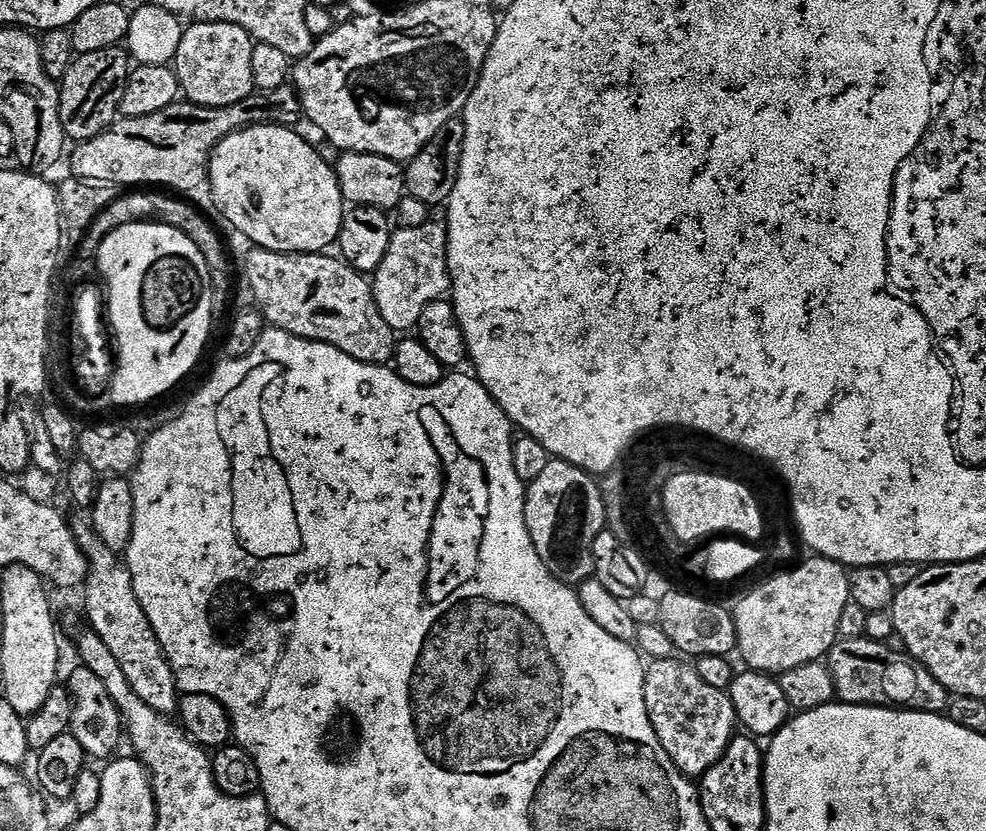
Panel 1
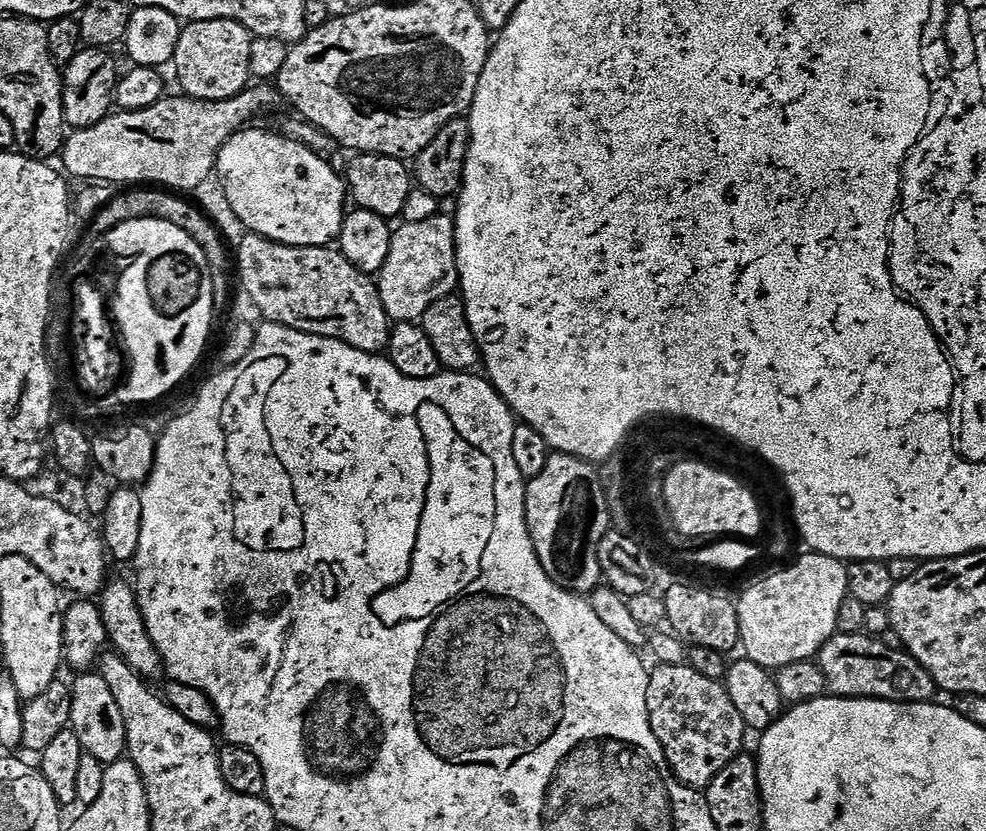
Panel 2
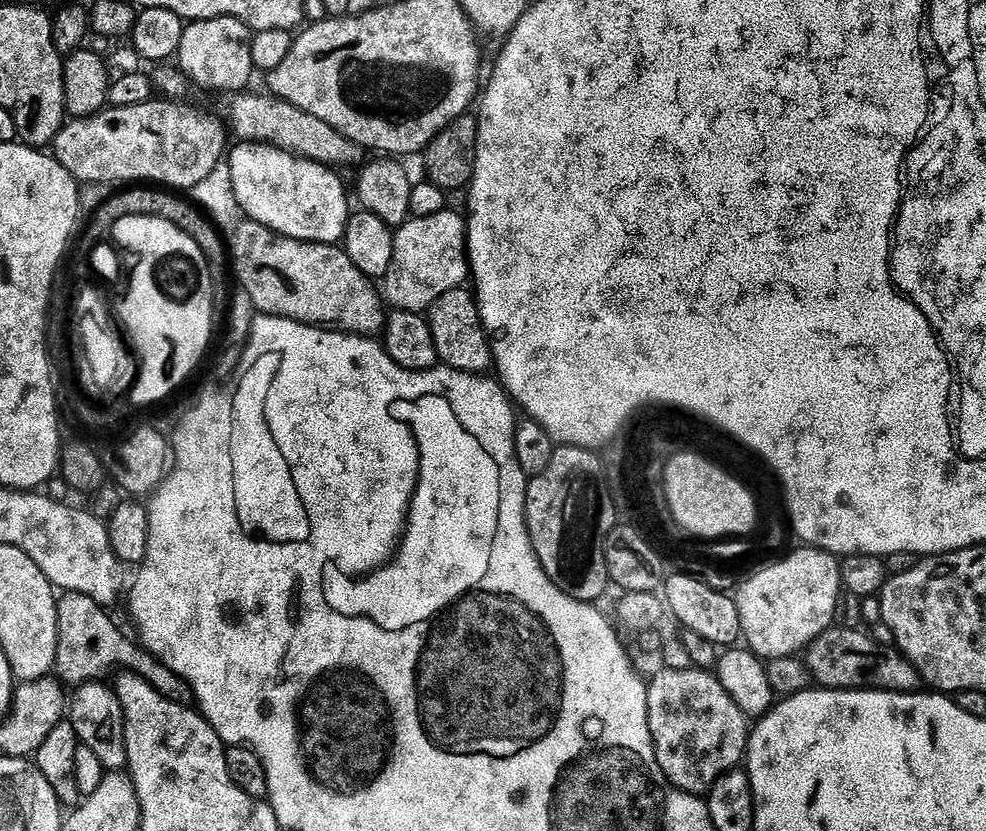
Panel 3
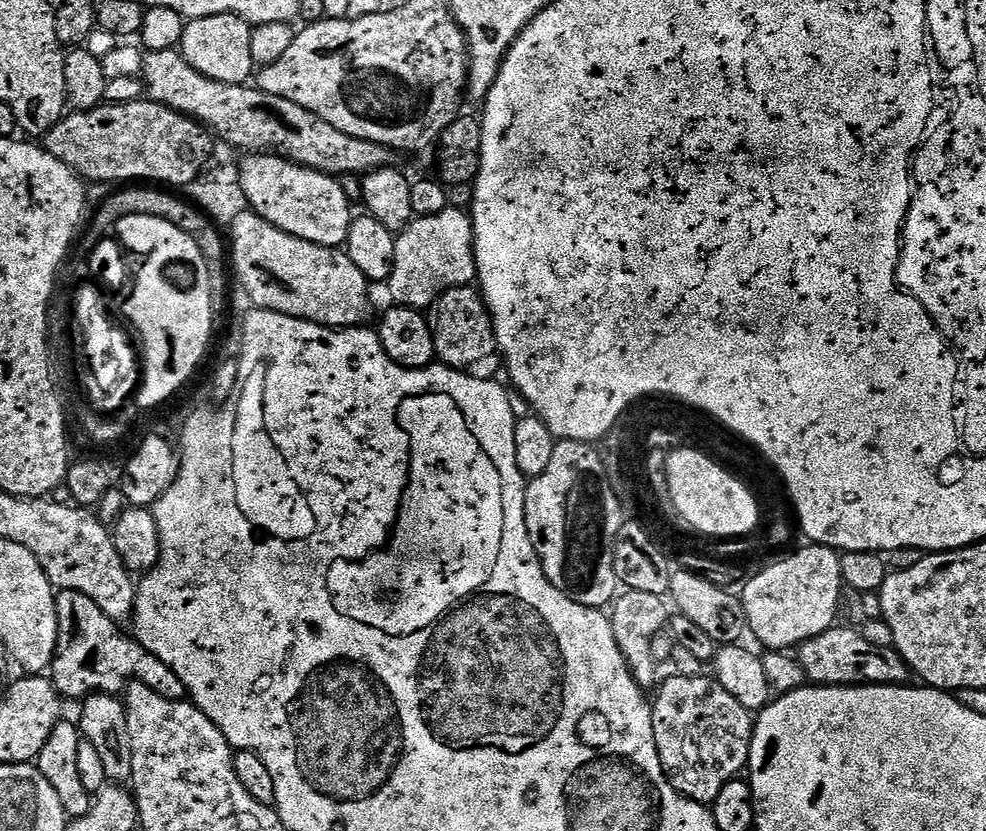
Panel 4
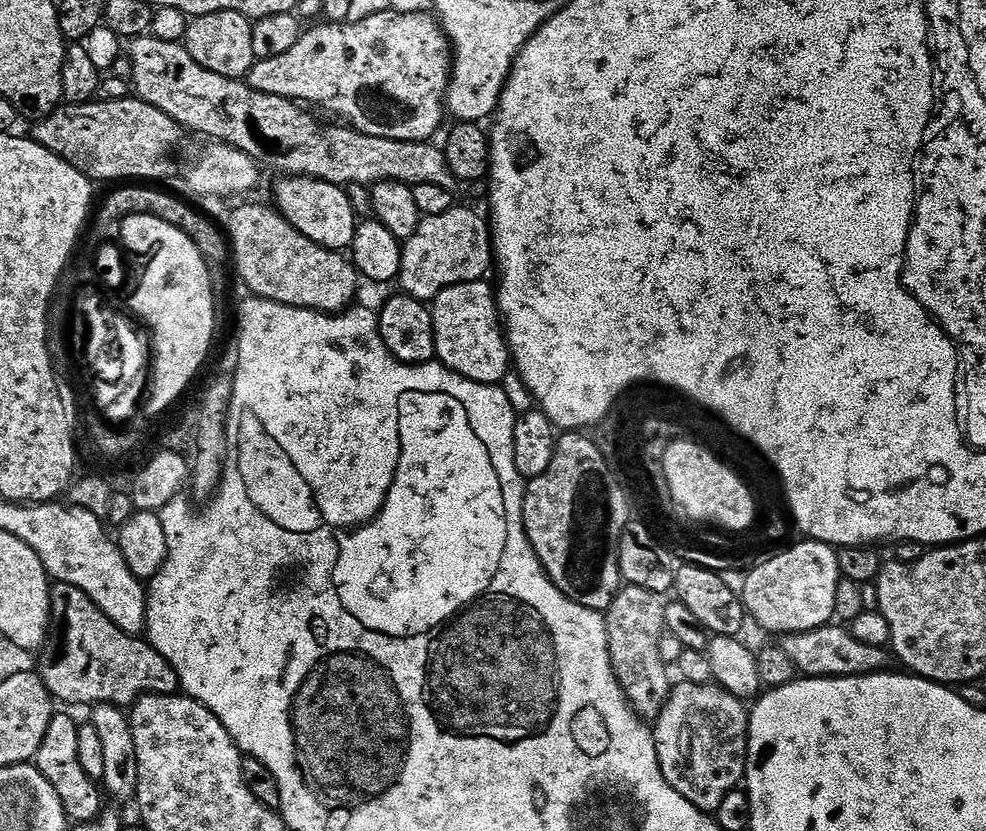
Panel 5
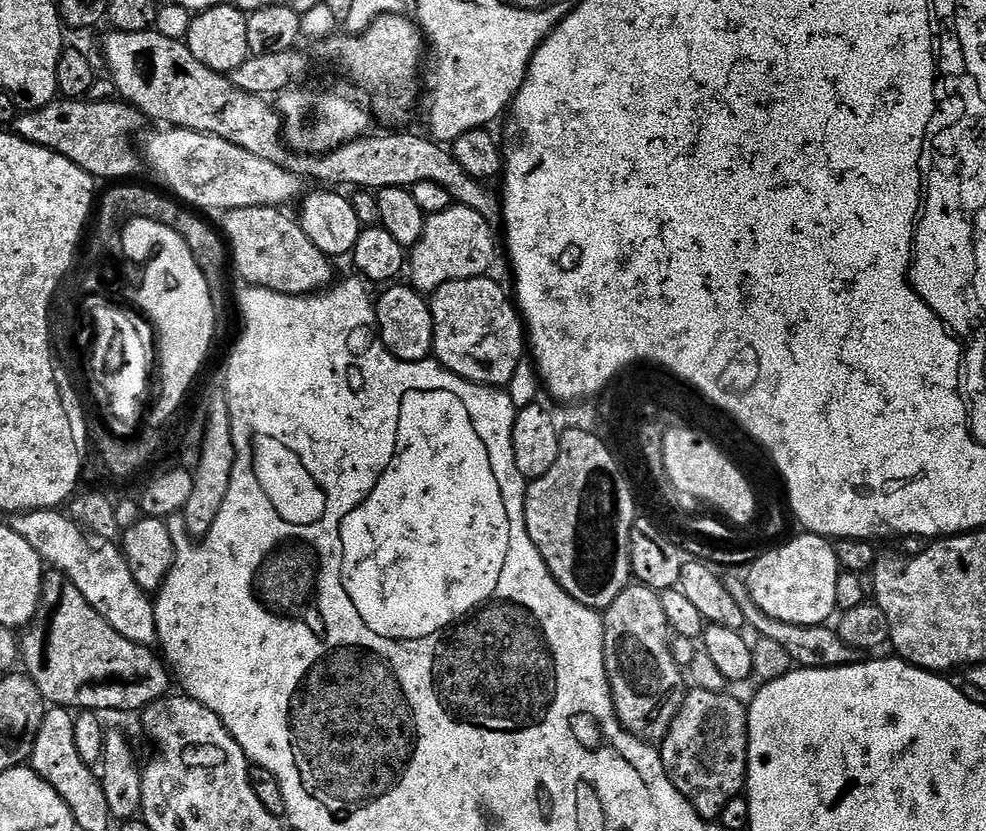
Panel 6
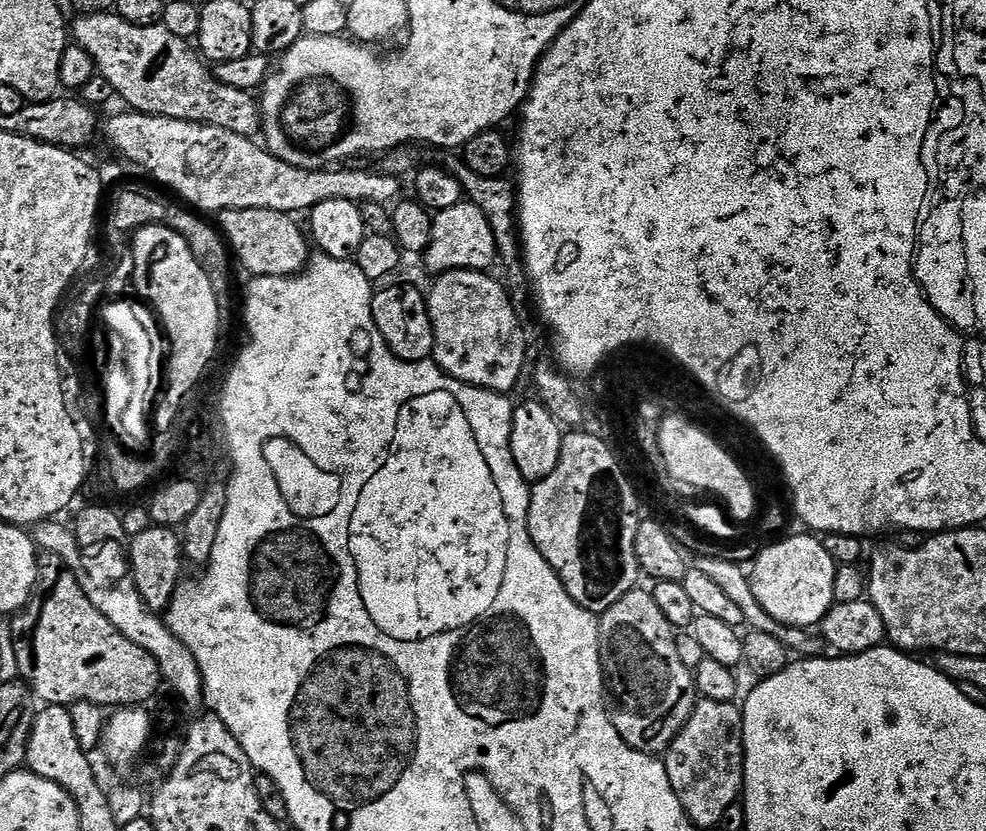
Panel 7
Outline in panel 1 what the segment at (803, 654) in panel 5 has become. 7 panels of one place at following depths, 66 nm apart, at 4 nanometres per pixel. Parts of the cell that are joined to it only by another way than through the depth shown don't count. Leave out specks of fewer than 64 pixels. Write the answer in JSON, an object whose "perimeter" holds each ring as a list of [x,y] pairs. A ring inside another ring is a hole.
{"perimeter":[[[867,635],[840,638],[828,651],[826,663],[834,674],[837,695],[843,703],[903,706],[908,710],[941,714],[949,711],[950,693],[941,680],[937,680],[923,664],[913,660],[911,655],[895,652],[880,640],[868,639]]]}

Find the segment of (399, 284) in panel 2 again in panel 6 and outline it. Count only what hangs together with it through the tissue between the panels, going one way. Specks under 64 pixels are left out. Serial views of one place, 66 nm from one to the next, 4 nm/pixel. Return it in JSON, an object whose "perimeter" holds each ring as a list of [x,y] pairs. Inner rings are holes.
{"perimeter":[[[458,203],[442,210],[442,214],[427,217],[422,238],[418,238],[406,260],[406,276],[409,276],[411,287],[421,294],[431,294],[446,286],[446,282],[462,282],[462,278],[478,278],[491,273],[492,259],[496,256],[496,236],[497,233],[488,225],[486,218],[478,214],[478,210],[470,210]]]}

